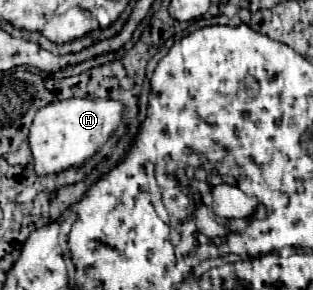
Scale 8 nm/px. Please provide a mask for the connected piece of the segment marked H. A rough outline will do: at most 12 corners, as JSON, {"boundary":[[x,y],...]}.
{"boundary":[[69,98],[35,114],[35,174],[83,166],[113,136],[123,104]]}

